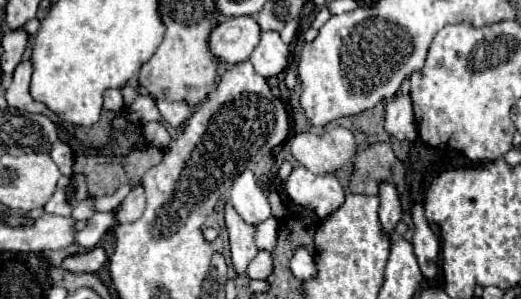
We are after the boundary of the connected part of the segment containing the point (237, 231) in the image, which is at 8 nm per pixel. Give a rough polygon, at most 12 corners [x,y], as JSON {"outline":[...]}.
{"outline":[[225,204],[233,266],[245,274],[257,256],[255,226]]}

